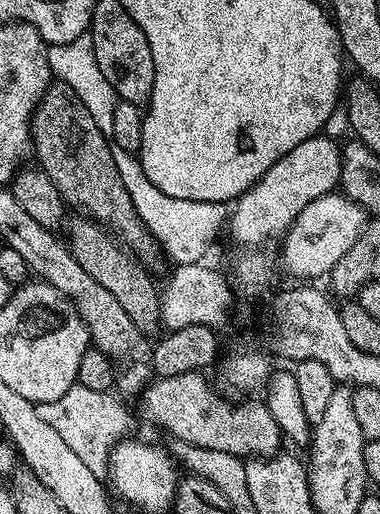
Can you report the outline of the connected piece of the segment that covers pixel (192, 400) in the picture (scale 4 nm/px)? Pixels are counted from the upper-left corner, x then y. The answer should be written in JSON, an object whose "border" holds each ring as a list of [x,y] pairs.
{"border":[[[202,372],[160,377],[143,390],[143,413],[155,425],[160,425],[177,441],[187,441],[197,447],[225,451],[244,459],[262,459],[280,452],[281,434],[266,404],[243,401],[240,405],[222,405],[211,394]]]}

